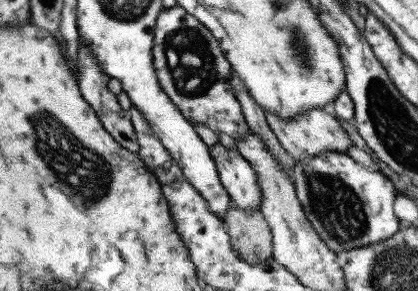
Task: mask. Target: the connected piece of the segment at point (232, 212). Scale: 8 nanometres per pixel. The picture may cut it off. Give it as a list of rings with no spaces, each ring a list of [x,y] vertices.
[[[230,200],[222,221],[238,260],[259,264],[271,258],[270,231],[259,210],[240,210]]]

